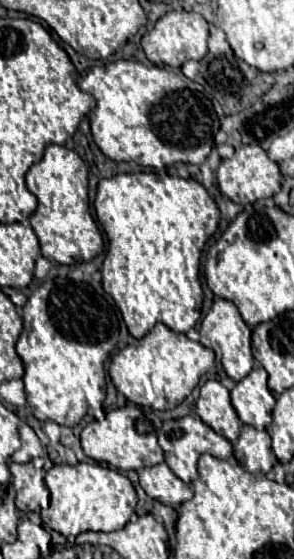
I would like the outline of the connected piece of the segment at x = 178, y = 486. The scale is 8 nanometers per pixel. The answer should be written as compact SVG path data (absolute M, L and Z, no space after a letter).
M164 462L150 468L140 468L138 476L144 492L162 504L176 508L192 498L192 488L184 484Z

